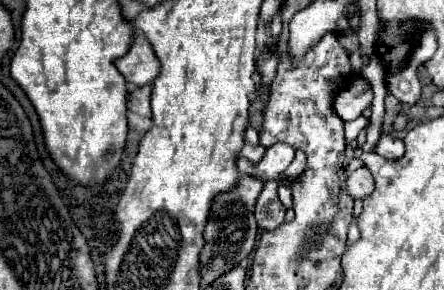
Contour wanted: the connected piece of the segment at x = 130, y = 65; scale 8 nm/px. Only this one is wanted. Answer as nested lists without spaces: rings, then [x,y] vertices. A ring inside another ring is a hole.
[[[142,33],[136,37],[130,51],[124,57],[118,57],[114,65],[122,73],[122,77],[134,85],[150,85],[160,71],[158,57],[154,55],[150,41]]]

